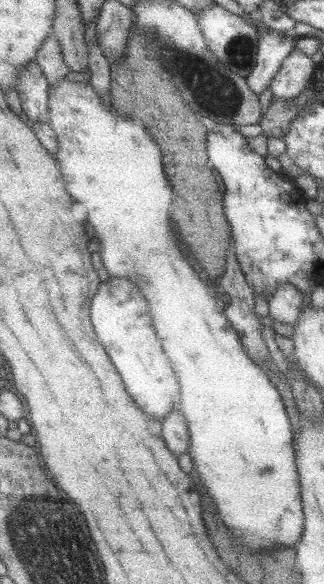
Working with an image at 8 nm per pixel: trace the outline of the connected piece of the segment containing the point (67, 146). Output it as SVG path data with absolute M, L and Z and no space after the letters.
M64 79L55 84L55 88L50 88L50 110L51 119L50 124L56 129L57 137L59 138L60 150L57 155L57 159L62 165L63 177L67 189L71 192L71 195L87 205L88 221L92 225L99 243L101 243L101 255L103 255L103 261L109 269L109 275L113 275L114 278L125 278L129 283L139 288L139 292L142 293L143 299L150 305L150 315L153 317L154 331L157 333L158 338L163 341L162 349L167 351L167 359L171 361L170 367L173 367L175 375L179 375L179 387L183 387L183 403L181 403L181 413L185 417L186 427L188 429L189 439L191 445L188 445L188 451L193 457L193 469L197 471L201 483L205 485L207 493L211 495L215 507L219 509L221 513L221 521L233 531L233 535L243 543L247 545L247 549L251 551L271 551L277 546L295 546L296 541L300 538L303 531L304 517L301 513L301 496L300 496L300 483L298 478L297 469L295 469L295 456L293 455L294 447L291 432L290 420L287 418L287 412L285 411L281 396L277 391L277 388L270 382L267 373L261 367L253 364L245 350L241 348L239 343L239 336L237 333L231 330L231 324L227 322L227 318L223 316L223 309L217 305L216 299L213 299L209 295L209 289L201 283L201 279L197 277L197 274L192 269L189 269L190 265L187 260L183 259L179 248L177 248L177 239L175 238L175 228L170 219L170 209L173 205L173 199L175 197L173 187L170 185L169 180L166 178L166 172L162 164L162 152L161 148L154 142L153 136L146 131L143 123L140 123L138 119L133 119L130 115L124 115L119 112L117 107L113 105L107 105L106 100L99 96L99 93L95 92L93 85L88 83L73 83L70 79Z

